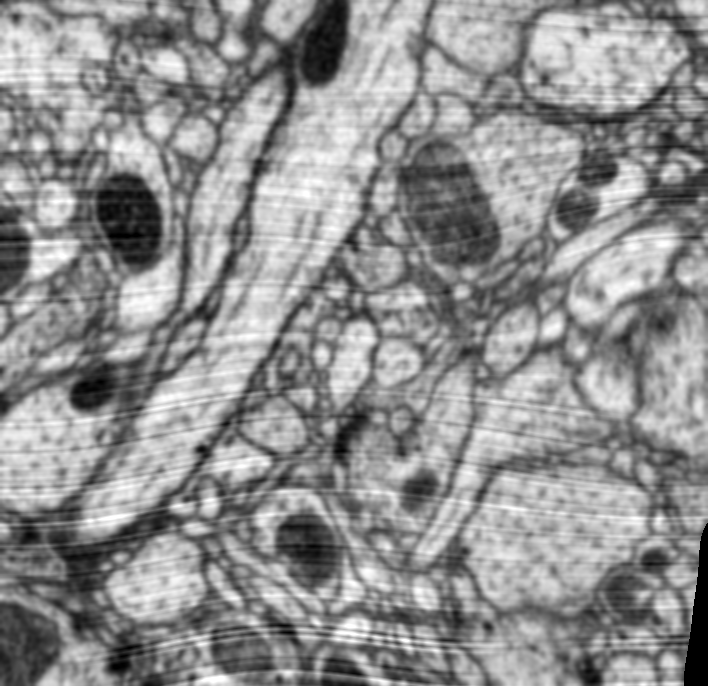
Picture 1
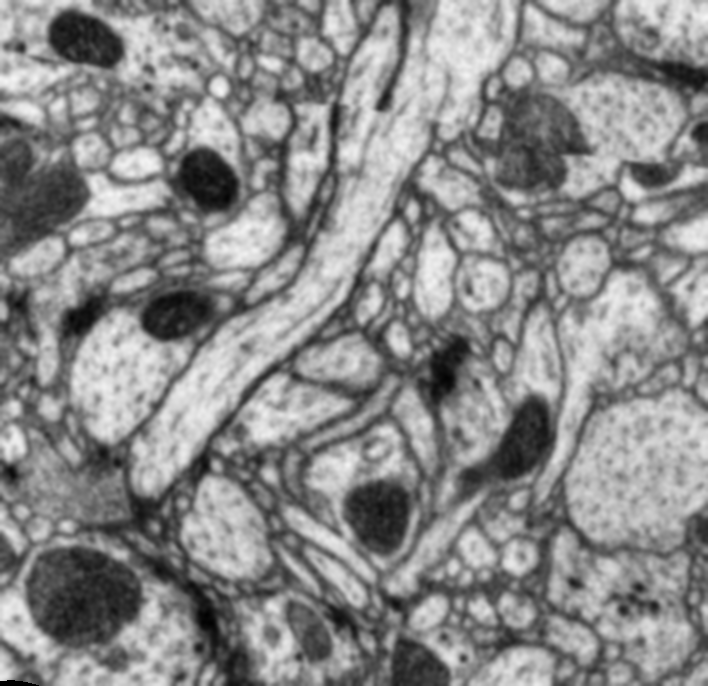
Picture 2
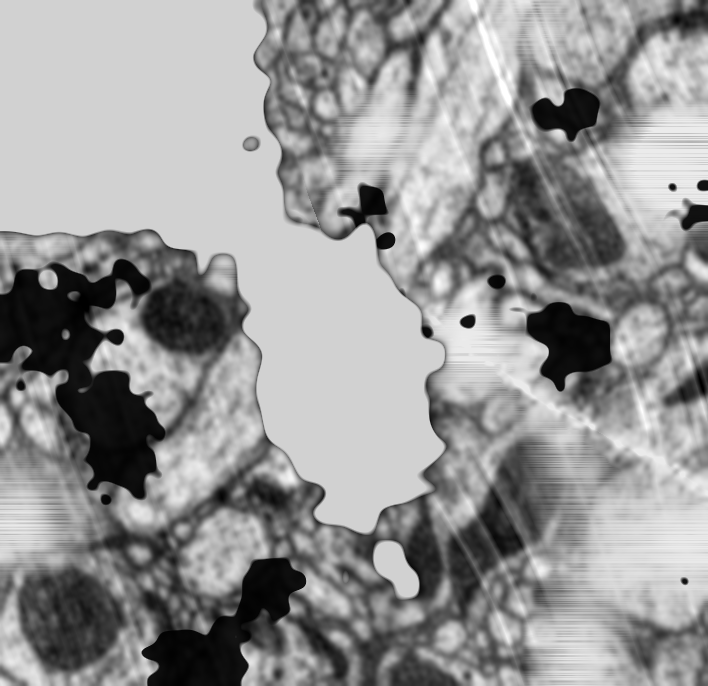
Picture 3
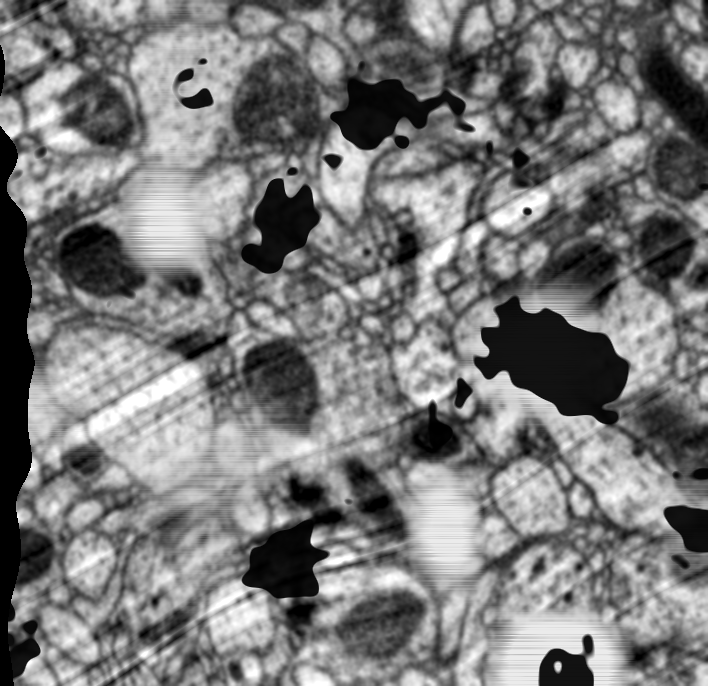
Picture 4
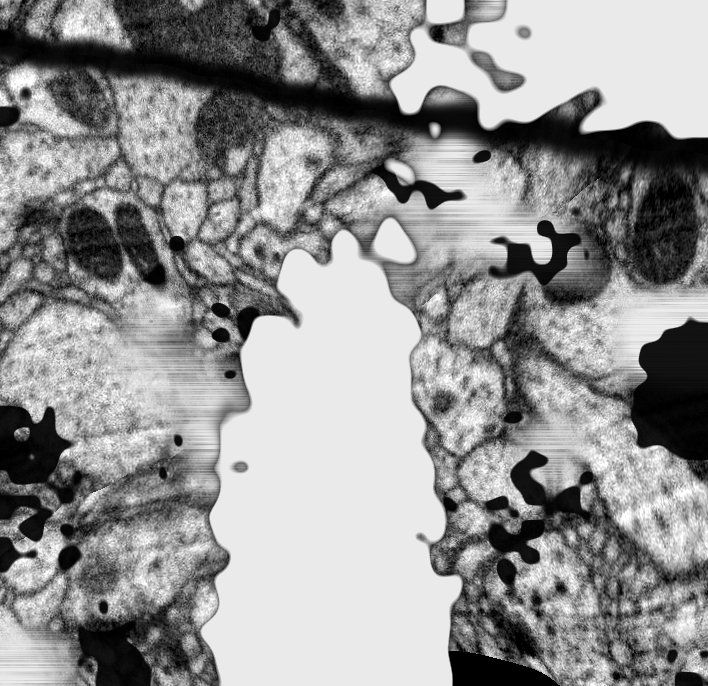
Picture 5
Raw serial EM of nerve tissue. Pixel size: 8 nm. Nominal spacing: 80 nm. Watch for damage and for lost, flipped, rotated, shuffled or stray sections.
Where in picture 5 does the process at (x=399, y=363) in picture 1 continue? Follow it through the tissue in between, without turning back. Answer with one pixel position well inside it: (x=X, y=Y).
(x=202, y=260)

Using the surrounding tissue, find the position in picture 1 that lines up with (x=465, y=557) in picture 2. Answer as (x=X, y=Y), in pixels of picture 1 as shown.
(x=381, y=583)

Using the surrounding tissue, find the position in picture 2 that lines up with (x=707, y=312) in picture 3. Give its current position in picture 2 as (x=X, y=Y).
(x=645, y=234)

